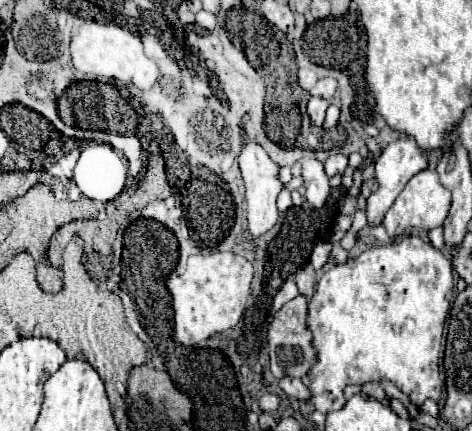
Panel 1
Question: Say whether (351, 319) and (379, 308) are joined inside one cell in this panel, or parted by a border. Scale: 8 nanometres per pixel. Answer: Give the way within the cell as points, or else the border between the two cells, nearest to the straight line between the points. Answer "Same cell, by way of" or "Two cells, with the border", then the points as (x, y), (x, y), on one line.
Same cell, by way of (368, 324)

